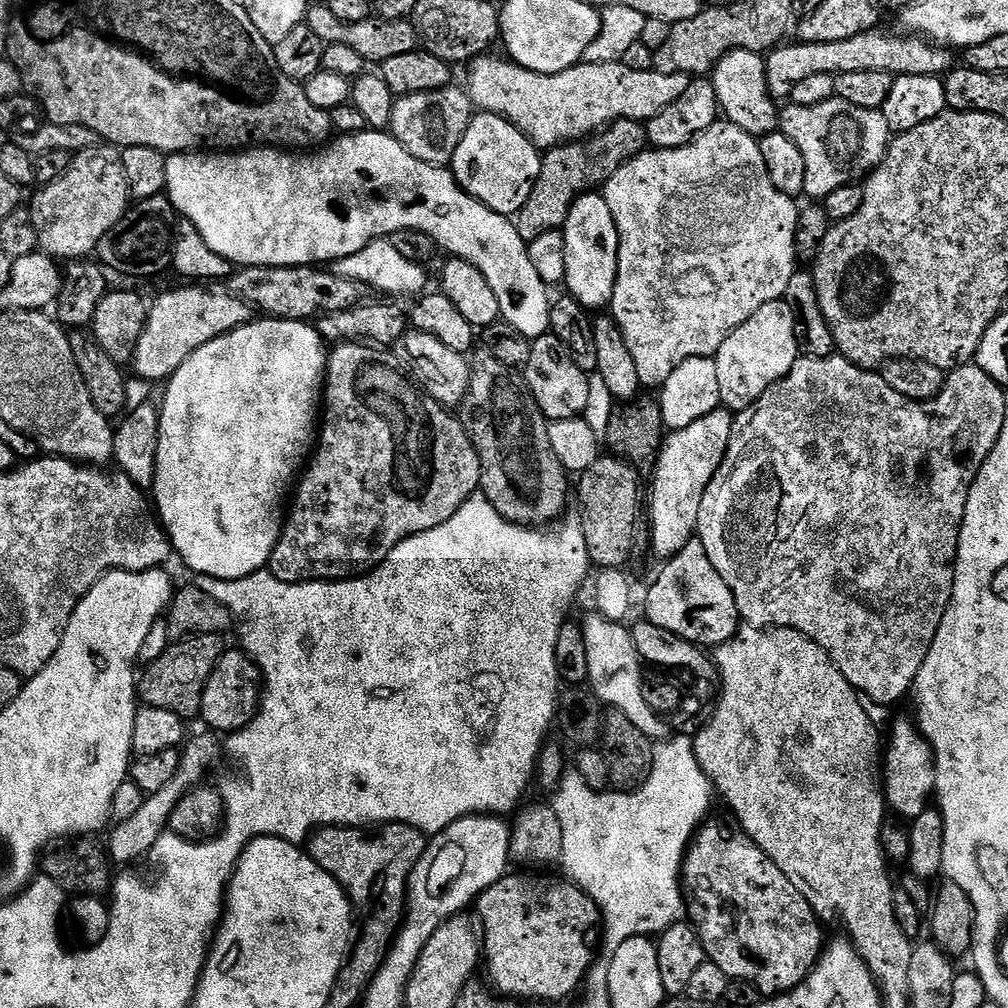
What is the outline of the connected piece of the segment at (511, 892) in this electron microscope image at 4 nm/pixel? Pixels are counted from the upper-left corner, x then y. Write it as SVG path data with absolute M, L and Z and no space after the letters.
M506 874L494 882L494 886L483 892L474 904L474 908L480 911L478 924L482 929L482 960L485 965L488 963L488 976L493 984L491 987L501 997L515 998L521 1002L575 997L598 959L598 949L602 944L599 908L577 884L567 878L548 876L552 874L512 875Z

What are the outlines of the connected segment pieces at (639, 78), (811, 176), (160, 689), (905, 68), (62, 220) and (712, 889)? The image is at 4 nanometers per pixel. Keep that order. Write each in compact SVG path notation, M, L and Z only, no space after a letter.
M485 54L471 61L472 73L468 76L466 91L472 97L473 105L480 112L492 112L506 118L515 128L522 130L526 138L537 148L547 150L559 144L570 144L582 140L613 124L616 120L639 120L647 122L666 110L670 102L678 102L682 94L692 85L693 77L686 74L662 74L655 70L631 68L628 62L613 64L575 64L570 70L558 74L538 74L512 63L511 59L499 60L493 54Z
M835 98L827 100L826 102L818 102L818 106L798 106L797 104L789 103L780 114L780 126L779 131L786 134L786 138L790 138L790 142L794 142L794 146L798 146L798 150L802 150L802 158L806 158L806 182L804 183L803 195L809 196L807 199L812 202L823 202L830 194L834 194L834 190L839 188L845 188L848 184L855 184L863 181L869 174L875 172L878 165L884 161L884 156L888 152L888 145L892 143L894 139L894 133L889 128L883 111L879 108L874 110L866 110L862 106L850 106L850 102L845 100L837 100Z
M194 636L173 643L162 654L162 658L151 661L148 668L143 669L138 680L138 696L144 704L154 706L158 710L172 710L185 722L200 716L202 694L206 690L206 682L220 660L221 641L214 636Z
M873 30L866 34L858 34L858 38L846 38L846 42L806 42L805 44L791 42L792 44L785 43L783 46L773 48L766 56L766 78L773 100L787 101L791 97L794 86L798 86L798 82L814 74L837 76L855 74L858 70L878 70L888 72L894 78L897 76L943 77L952 71L953 53L949 49L911 34L895 36L892 32L880 31Z
M116 146L82 150L73 155L70 170L62 178L35 189L30 211L34 230L38 230L39 251L45 256L60 262L80 262L91 257L102 238L127 214L130 197L120 153Z
M712 818L700 825L684 854L682 887L686 916L702 942L705 957L722 966L729 980L751 980L761 997L775 998L797 988L819 962L826 947L820 917L794 890L794 882L735 823Z

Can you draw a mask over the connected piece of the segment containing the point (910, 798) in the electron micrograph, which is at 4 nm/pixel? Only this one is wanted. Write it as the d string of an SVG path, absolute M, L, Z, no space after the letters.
M911 719L900 720L886 736L886 755L882 760L884 794L887 807L905 821L916 820L925 812L936 789L936 765L932 759L932 747L920 735L917 725Z

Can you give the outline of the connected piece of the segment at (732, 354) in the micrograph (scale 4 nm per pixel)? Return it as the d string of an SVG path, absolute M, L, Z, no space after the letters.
M783 298L766 302L762 310L750 314L750 318L746 318L746 322L742 322L742 326L738 326L738 330L734 330L734 334L730 334L730 338L726 338L726 342L722 342L722 346L716 351L714 359L718 366L718 394L721 405L733 414L745 412L750 405L758 402L758 398L762 398L762 394L766 394L766 390L770 390L770 386L784 380L800 357L798 338L794 334L792 308L786 306Z

